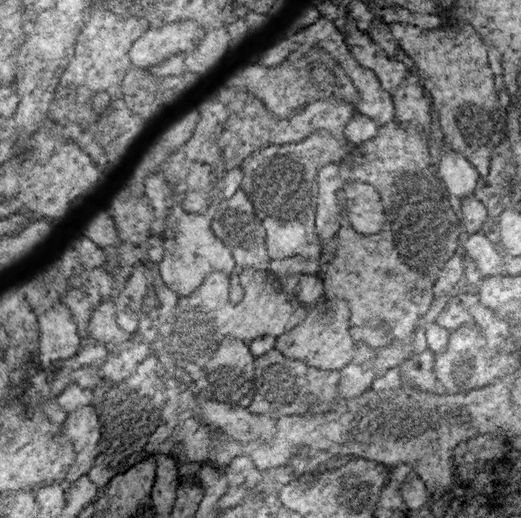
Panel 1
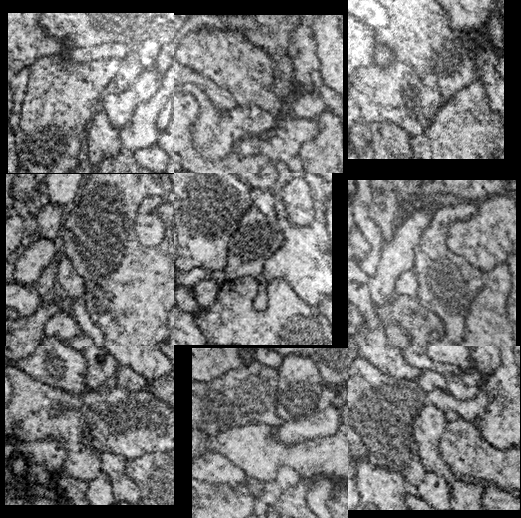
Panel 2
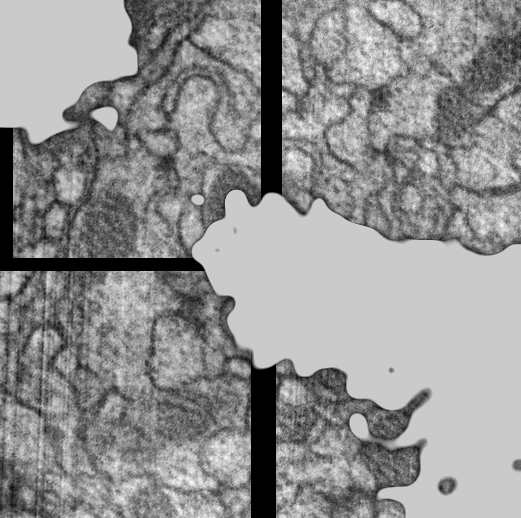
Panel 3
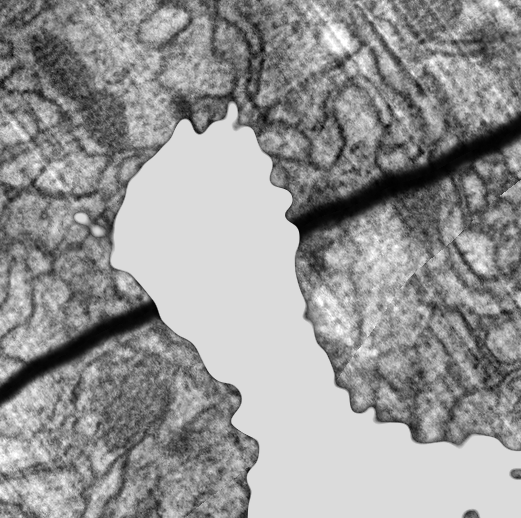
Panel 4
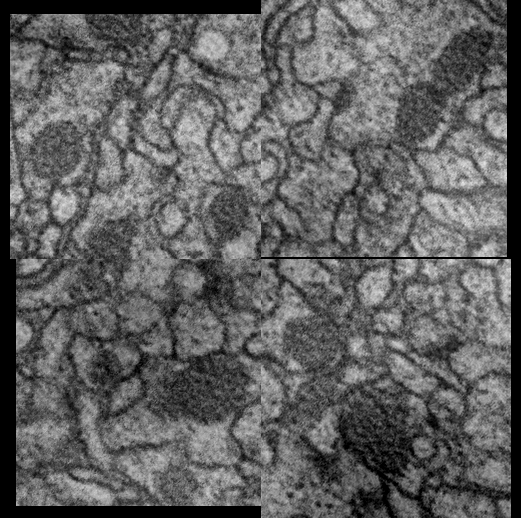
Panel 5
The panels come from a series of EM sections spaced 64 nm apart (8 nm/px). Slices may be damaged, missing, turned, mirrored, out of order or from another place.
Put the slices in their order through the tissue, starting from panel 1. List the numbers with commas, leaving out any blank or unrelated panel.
1, 2, 3, 4, 5

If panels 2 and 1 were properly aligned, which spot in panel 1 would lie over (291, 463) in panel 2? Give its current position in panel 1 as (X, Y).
(238, 450)

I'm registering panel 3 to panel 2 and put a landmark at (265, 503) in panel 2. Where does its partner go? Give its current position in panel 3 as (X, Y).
(237, 512)

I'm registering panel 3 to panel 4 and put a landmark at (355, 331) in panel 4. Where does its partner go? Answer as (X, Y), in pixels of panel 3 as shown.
(153, 371)

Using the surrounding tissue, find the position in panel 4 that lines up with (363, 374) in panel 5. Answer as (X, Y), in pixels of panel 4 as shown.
(143, 341)

